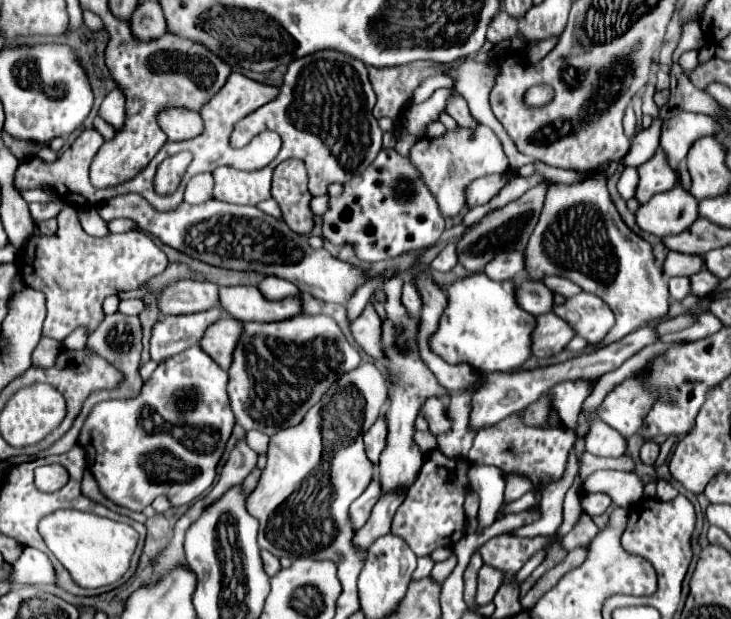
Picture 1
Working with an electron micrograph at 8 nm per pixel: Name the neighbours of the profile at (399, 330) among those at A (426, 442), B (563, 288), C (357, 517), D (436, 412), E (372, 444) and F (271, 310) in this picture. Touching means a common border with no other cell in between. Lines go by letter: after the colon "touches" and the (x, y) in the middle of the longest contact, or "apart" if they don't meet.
A: touches (417, 444)
B: apart
C: touches (380, 485)
D: touches (424, 400)
E: touches (385, 440)
F: apart

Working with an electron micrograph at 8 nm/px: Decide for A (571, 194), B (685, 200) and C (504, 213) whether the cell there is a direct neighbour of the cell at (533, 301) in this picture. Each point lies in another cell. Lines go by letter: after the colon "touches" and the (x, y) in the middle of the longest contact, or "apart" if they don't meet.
A: touches (532, 280)
B: apart
C: apart

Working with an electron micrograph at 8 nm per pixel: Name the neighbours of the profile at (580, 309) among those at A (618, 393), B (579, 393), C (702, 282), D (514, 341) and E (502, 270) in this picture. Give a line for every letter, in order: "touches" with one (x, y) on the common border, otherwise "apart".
A: apart
B: apart
C: apart
D: apart
E: apart

